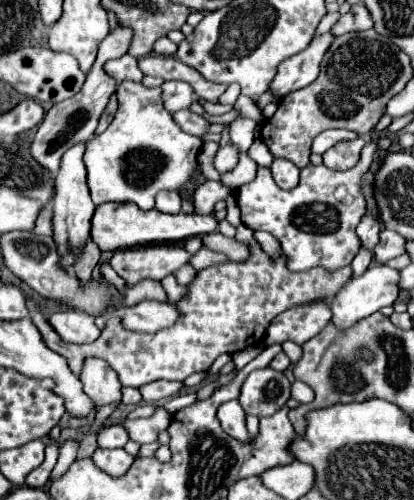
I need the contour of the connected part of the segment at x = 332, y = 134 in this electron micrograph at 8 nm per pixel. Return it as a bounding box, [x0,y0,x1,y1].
[312,129,358,155]

